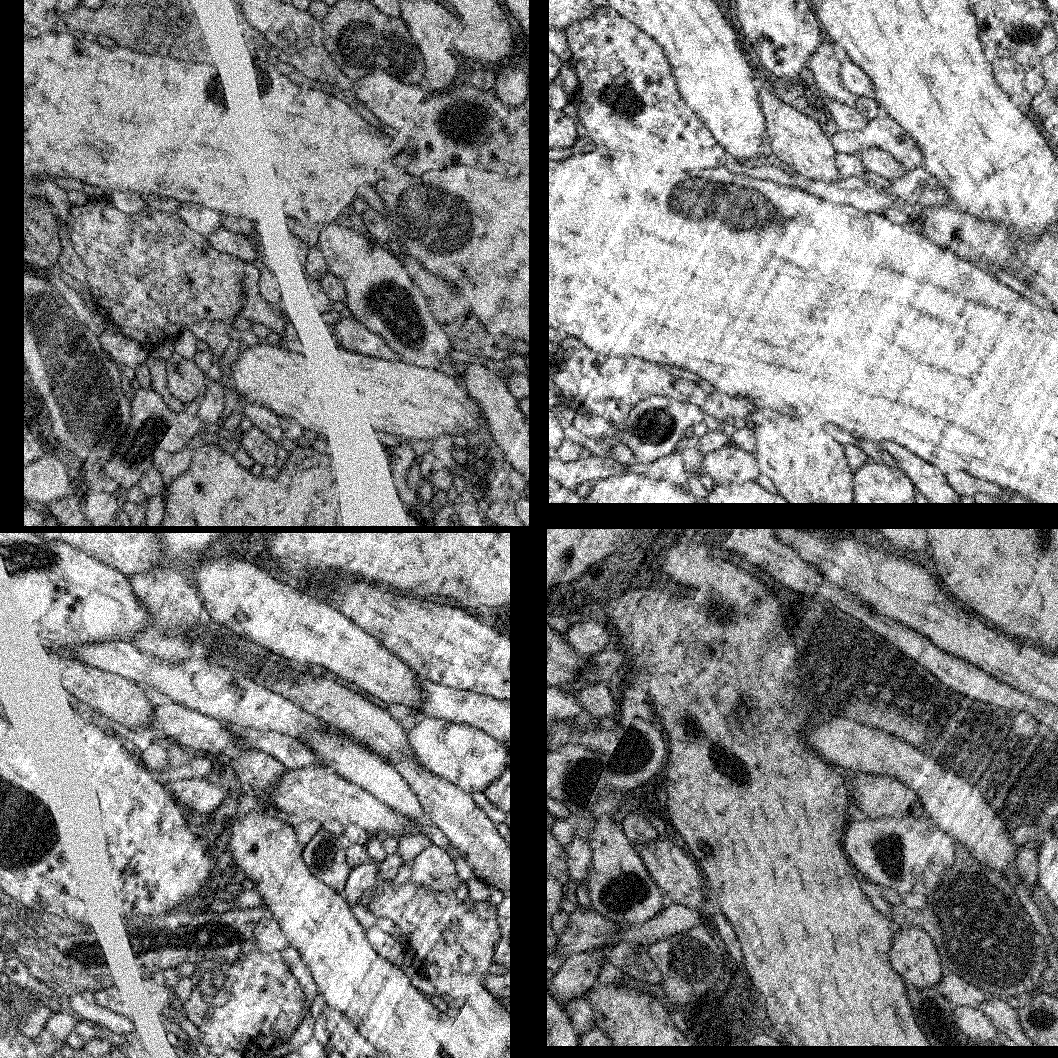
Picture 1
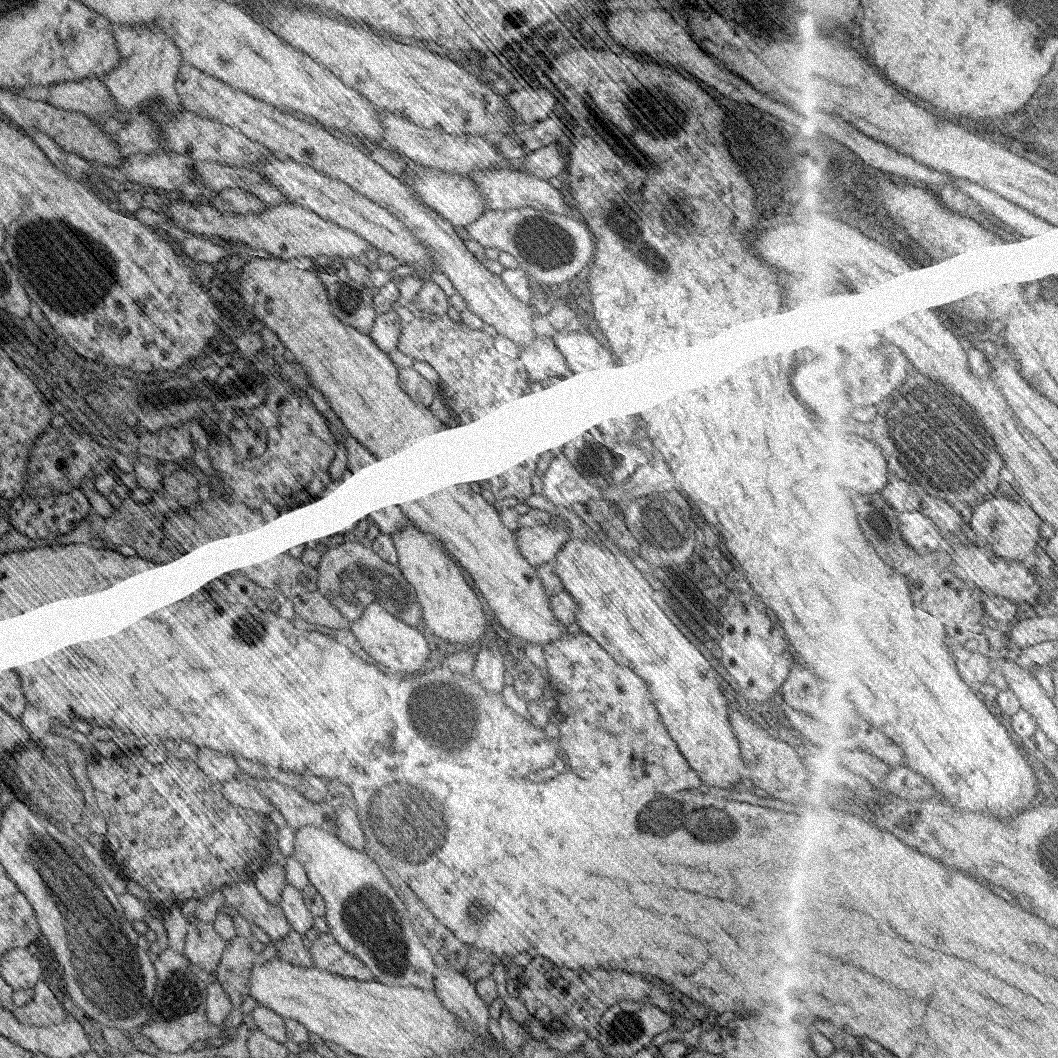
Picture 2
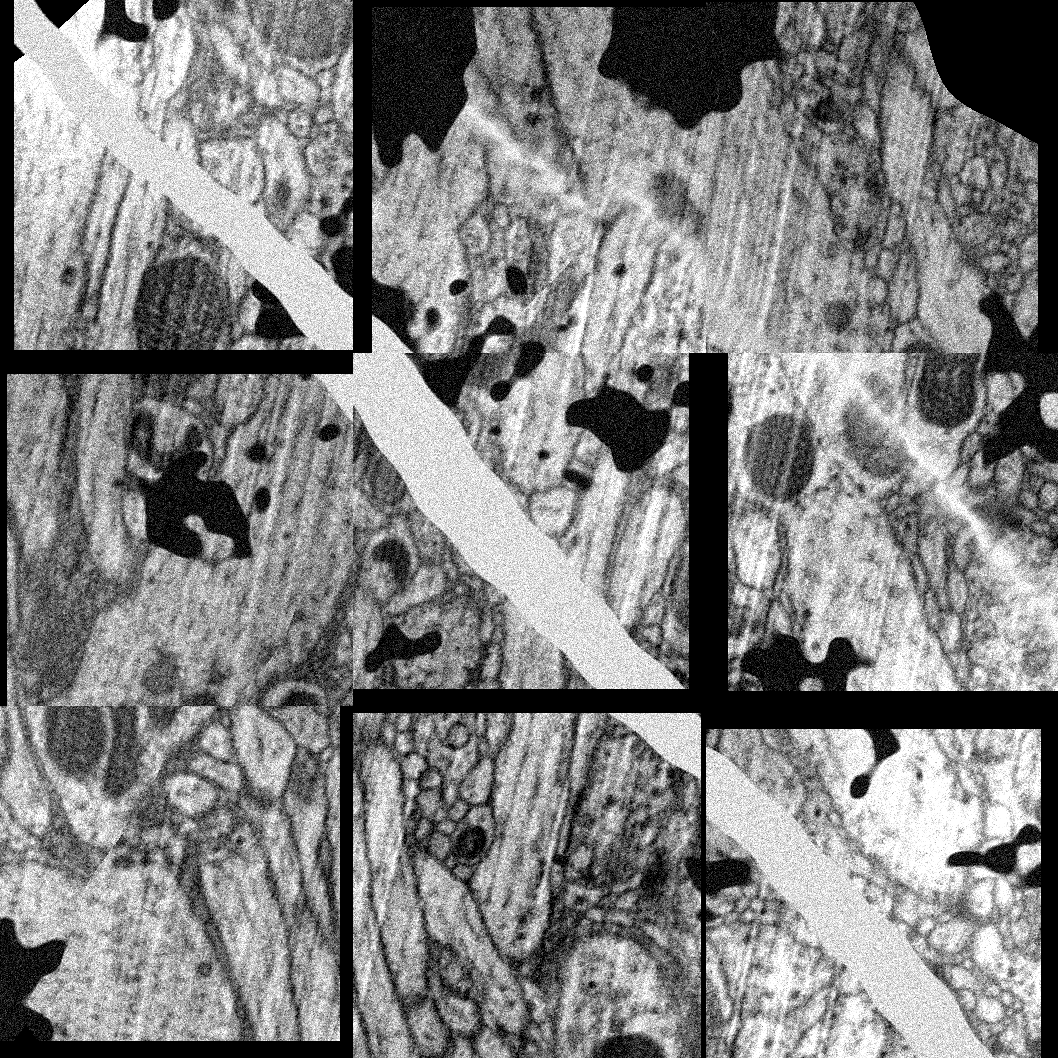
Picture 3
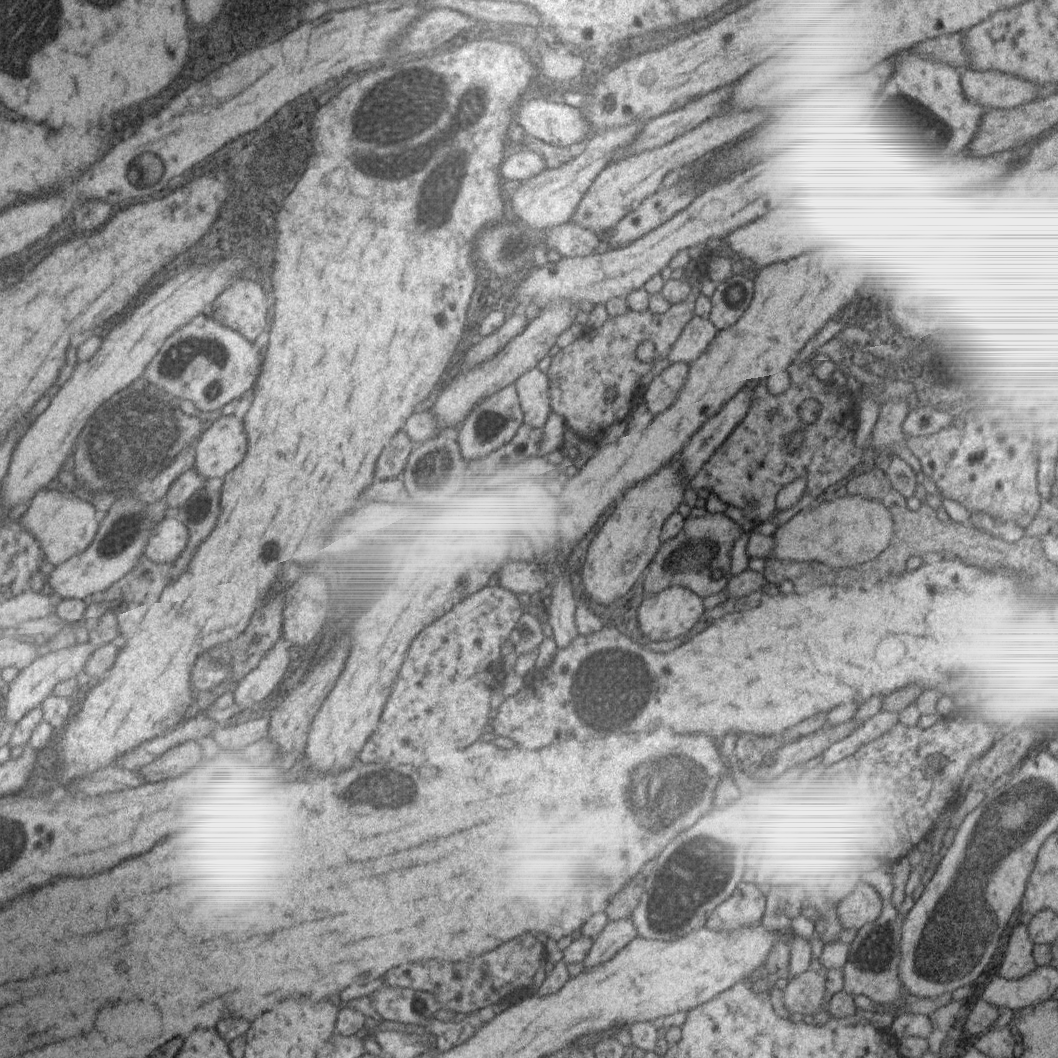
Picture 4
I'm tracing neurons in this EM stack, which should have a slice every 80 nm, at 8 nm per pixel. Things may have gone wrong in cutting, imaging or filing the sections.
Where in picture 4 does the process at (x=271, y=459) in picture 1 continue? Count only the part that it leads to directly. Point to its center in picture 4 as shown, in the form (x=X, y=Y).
(x=803, y=994)

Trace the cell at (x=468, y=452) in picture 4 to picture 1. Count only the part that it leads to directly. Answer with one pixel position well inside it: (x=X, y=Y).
(x=622, y=891)

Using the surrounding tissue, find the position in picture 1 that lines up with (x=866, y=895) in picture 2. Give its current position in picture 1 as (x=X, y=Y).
(x=891, y=300)

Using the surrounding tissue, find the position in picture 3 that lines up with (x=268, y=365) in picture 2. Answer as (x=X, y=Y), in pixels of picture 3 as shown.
(x=574, y=859)

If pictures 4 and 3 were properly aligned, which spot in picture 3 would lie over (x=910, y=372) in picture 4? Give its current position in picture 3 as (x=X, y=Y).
(x=663, y=961)

